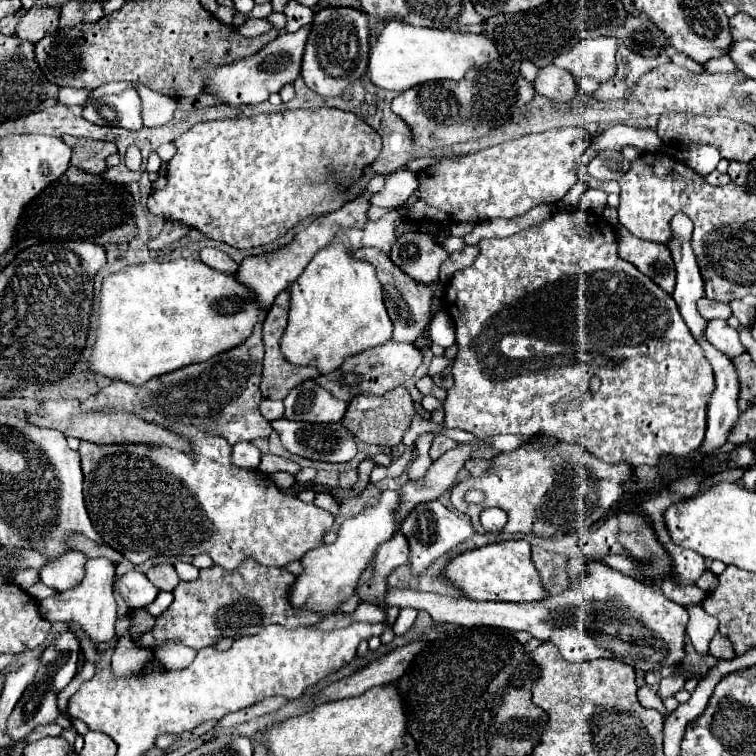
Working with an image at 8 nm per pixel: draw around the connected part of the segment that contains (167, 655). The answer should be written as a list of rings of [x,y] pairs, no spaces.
[[[165,644],[155,652],[155,658],[167,668],[167,670],[181,670],[187,668],[197,656],[197,650],[183,646],[183,644]]]

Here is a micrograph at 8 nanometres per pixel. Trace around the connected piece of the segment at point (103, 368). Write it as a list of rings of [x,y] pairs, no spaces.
[[[201,260],[147,262],[123,268],[103,280],[99,304],[99,328],[91,354],[91,370],[113,380],[129,384],[145,384],[147,380],[179,370],[189,364],[205,362],[221,352],[243,344],[257,324],[261,306],[251,288],[241,284],[235,274],[215,270],[215,288],[207,288],[207,264]]]

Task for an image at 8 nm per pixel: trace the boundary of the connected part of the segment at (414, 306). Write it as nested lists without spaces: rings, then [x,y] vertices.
[[[359,248],[355,252],[355,258],[359,260],[367,260],[375,266],[377,270],[377,278],[383,284],[383,300],[385,300],[385,308],[389,312],[389,318],[393,322],[393,340],[395,342],[415,342],[427,328],[429,318],[431,318],[431,298],[433,292],[437,288],[439,282],[433,284],[421,284],[417,280],[413,280],[411,276],[407,276],[405,272],[401,272],[389,258],[389,254],[377,250],[377,248]]]

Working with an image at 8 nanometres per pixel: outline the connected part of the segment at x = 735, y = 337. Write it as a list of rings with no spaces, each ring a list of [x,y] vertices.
[[[711,320],[707,324],[707,340],[711,340],[711,344],[715,344],[715,348],[727,352],[727,356],[735,358],[741,356],[747,348],[739,342],[739,334],[735,328],[731,328],[727,322],[723,320]]]

